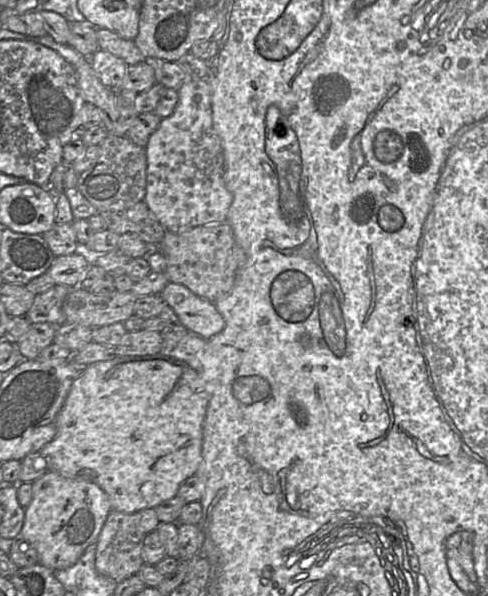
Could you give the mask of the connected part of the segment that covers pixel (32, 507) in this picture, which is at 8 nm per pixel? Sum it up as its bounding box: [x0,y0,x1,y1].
[18,470,111,571]

